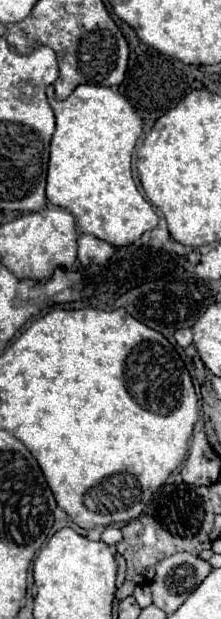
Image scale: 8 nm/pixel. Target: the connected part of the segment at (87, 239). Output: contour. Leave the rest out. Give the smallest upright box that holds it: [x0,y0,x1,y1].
[77,235,117,265]

